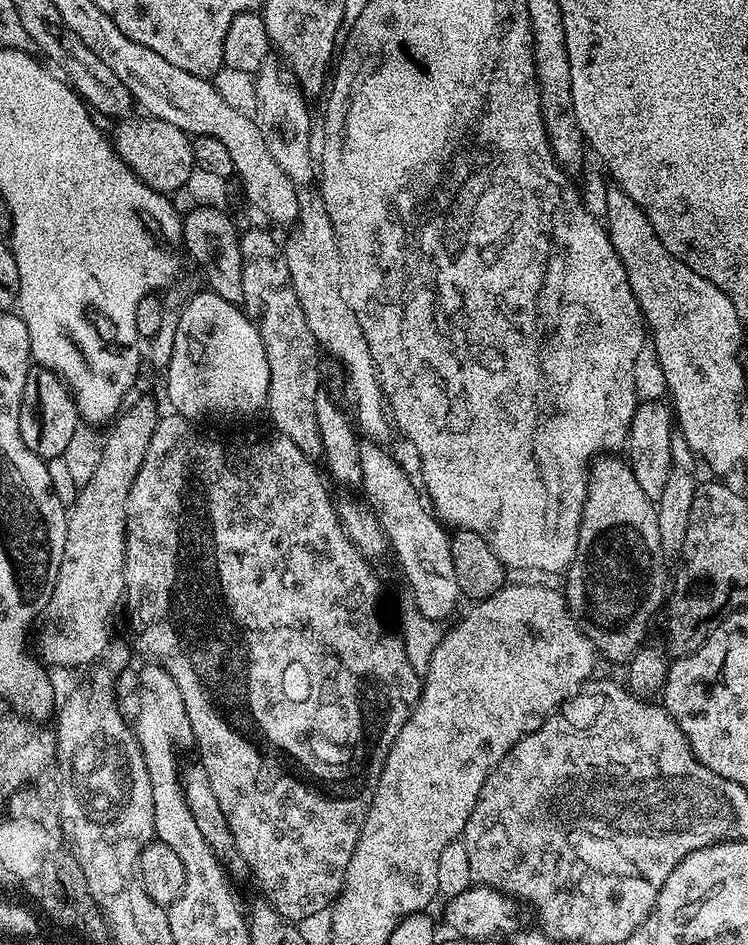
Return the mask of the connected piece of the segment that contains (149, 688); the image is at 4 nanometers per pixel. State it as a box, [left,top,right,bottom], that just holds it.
[134,666,223,888]

